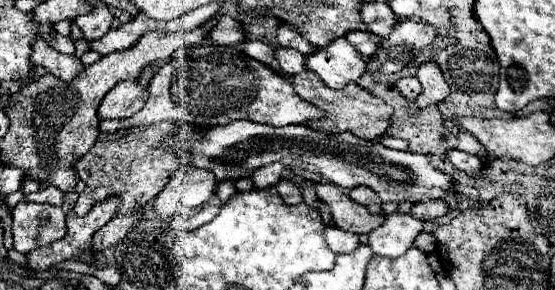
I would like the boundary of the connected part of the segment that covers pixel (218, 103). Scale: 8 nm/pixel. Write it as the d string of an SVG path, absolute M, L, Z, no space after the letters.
M198 45L196 49L172 59L152 75L148 85L148 101L136 115L124 119L103 120L99 129L100 132L112 133L118 129L152 125L160 121L210 127L228 125L236 119L284 127L306 125L308 121L324 117L326 113L302 101L284 77L274 73L264 63L248 57L240 49L220 45Z

